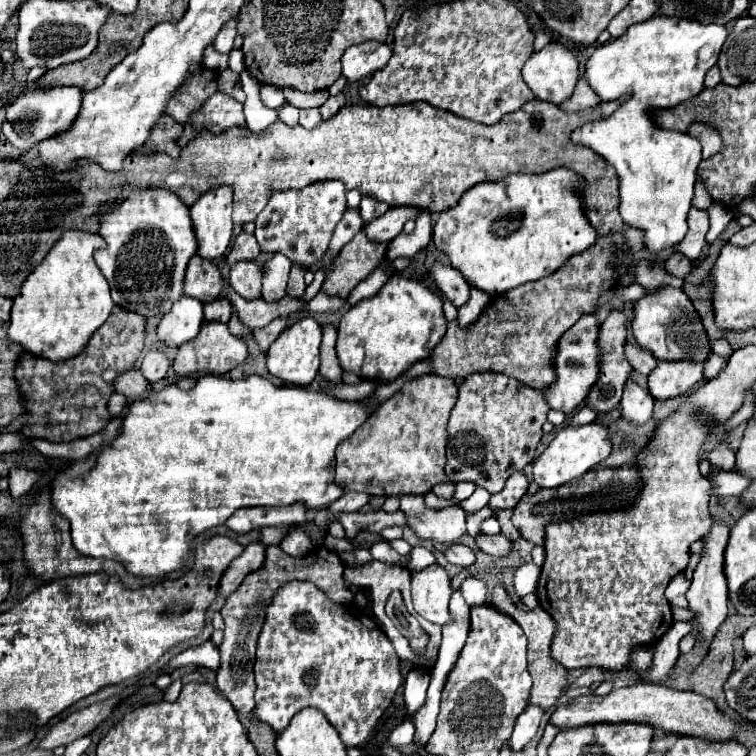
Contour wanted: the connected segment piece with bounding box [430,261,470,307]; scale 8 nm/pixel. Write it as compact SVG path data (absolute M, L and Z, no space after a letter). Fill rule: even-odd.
M436 261L432 271L430 271L430 277L438 283L438 287L448 295L448 299L456 305L456 307L462 307L466 303L466 299L470 297L470 285L466 283L466 279L462 279L462 275L450 267L448 263L440 263Z

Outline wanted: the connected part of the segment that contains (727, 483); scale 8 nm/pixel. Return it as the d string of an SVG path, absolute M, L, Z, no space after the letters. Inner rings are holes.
M720 471L720 473L716 475L714 483L712 483L712 489L716 489L716 491L718 491L720 495L724 495L724 497L730 497L730 495L740 497L740 495L748 489L748 485L750 485L748 479L738 477L738 475L734 475L732 471L730 471L730 473Z

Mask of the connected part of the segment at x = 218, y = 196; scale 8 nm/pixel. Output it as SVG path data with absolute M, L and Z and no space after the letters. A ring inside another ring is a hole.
M222 185L206 191L190 207L192 225L198 241L198 255L204 259L220 259L232 239L232 189Z

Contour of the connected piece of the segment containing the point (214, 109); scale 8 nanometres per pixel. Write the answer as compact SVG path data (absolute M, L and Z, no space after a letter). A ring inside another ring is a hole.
M214 93L194 115L190 115L192 127L208 129L212 133L222 133L230 127L242 127L244 123L244 113L242 113L242 103L232 99L230 95L224 93Z

